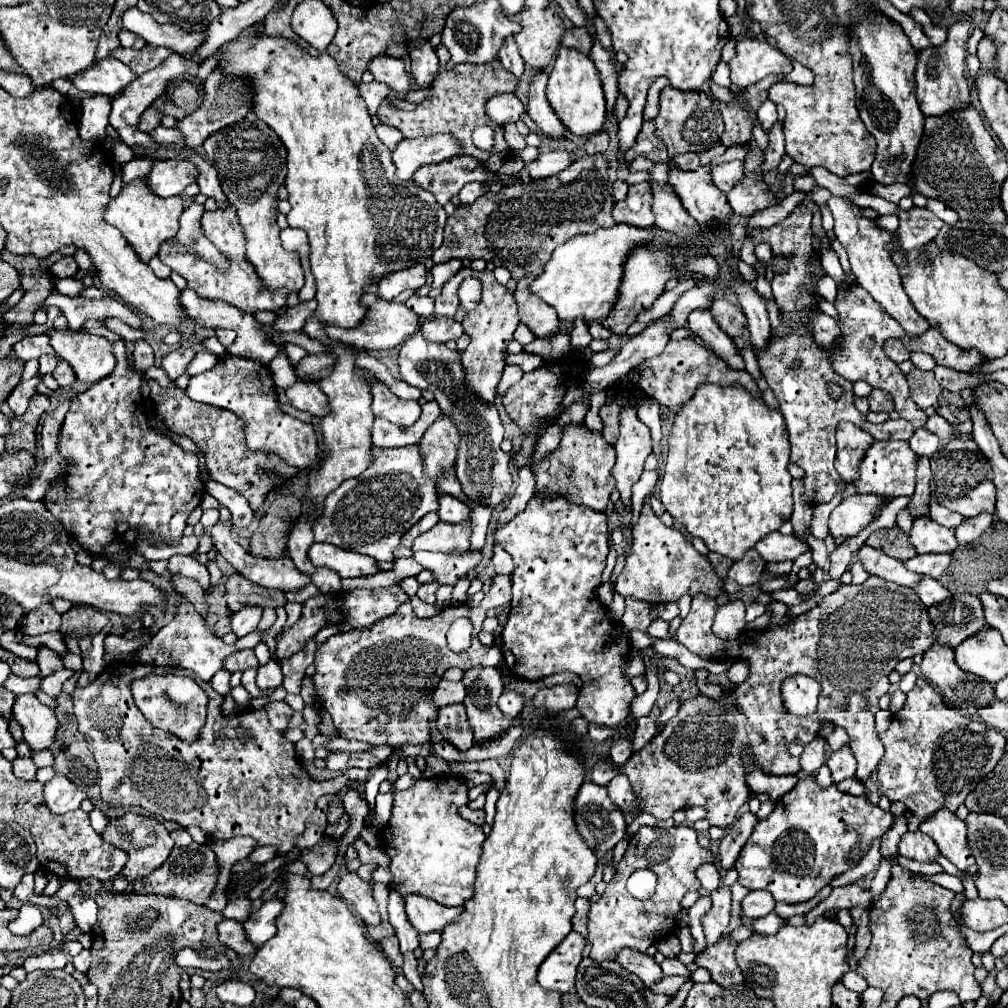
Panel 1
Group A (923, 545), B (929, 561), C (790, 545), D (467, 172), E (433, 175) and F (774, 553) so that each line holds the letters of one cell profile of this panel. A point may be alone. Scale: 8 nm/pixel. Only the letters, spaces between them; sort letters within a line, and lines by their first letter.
A
B
C F
D E

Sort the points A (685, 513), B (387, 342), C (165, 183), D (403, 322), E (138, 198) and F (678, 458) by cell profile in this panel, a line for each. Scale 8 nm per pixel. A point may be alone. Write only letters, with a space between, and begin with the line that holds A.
A F
B D
C
E

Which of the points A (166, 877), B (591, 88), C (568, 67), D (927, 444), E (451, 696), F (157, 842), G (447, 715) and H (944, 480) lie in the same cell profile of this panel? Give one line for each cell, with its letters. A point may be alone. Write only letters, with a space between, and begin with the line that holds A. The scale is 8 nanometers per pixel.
A
B C
D
E
F
G
H

